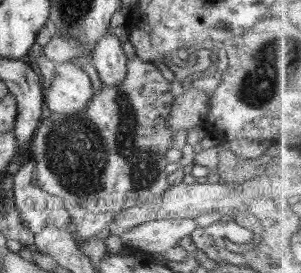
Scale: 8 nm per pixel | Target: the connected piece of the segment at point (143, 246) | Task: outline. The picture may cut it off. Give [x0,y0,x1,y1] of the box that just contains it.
[120,219,195,254]

